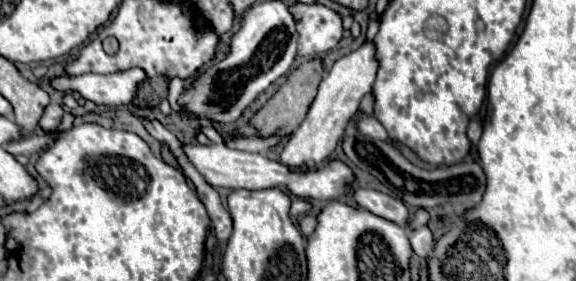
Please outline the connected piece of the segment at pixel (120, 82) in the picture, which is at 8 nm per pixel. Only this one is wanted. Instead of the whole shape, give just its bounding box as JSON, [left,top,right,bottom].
[53,68,147,106]

